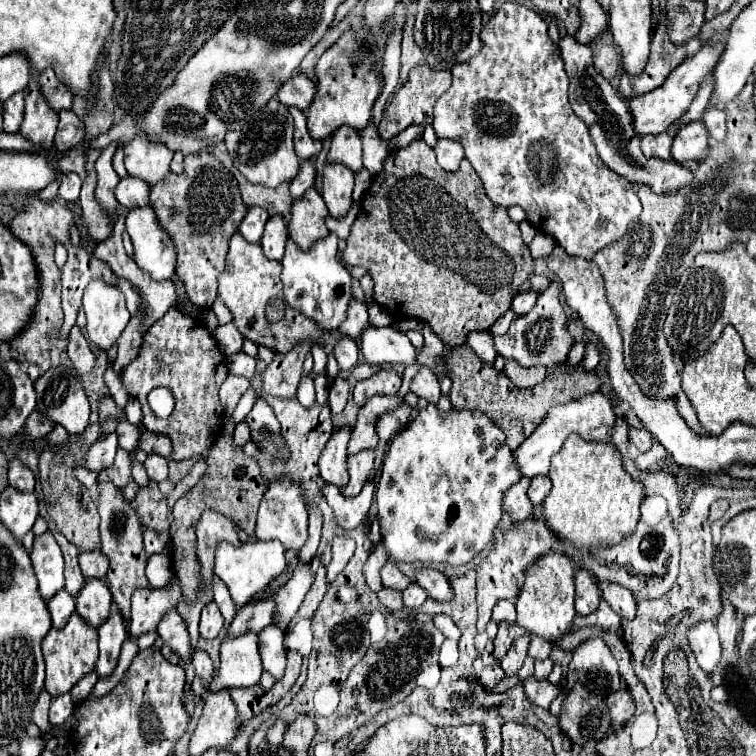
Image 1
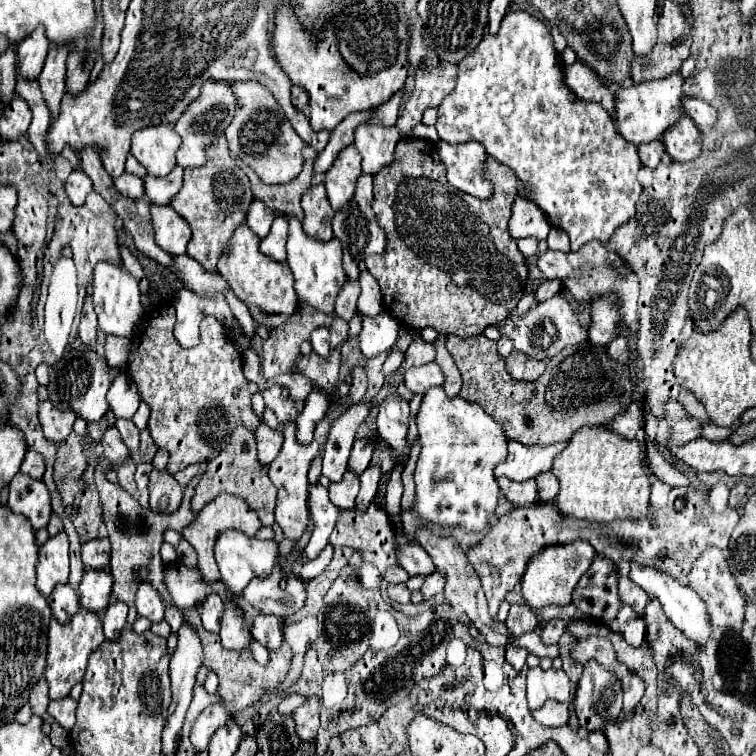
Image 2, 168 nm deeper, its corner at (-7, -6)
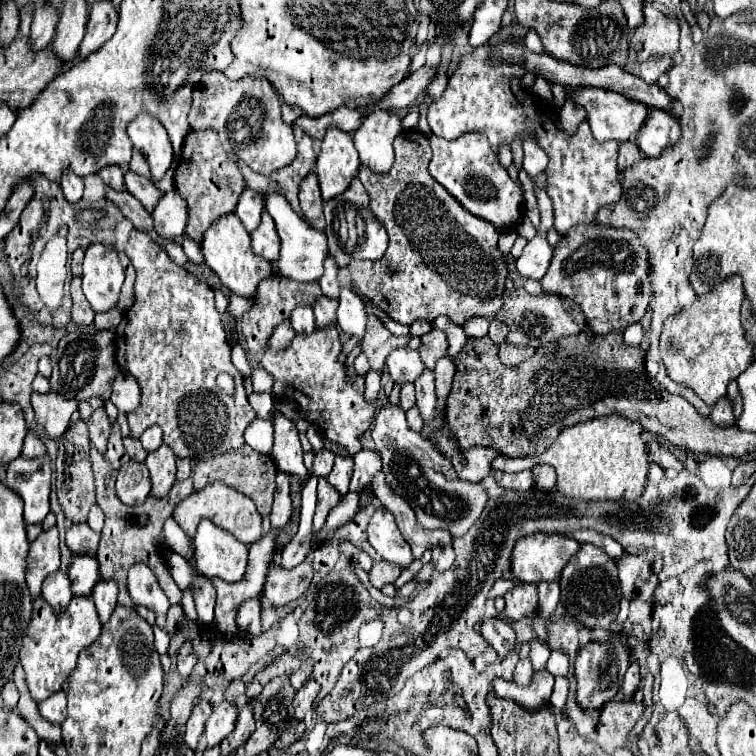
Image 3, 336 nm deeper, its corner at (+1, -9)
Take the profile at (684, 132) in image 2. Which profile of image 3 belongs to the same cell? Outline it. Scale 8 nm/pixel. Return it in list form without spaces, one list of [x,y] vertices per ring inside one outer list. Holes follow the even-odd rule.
[[[648,111],[644,127],[636,135],[636,145],[646,157],[656,157],[668,143],[680,139],[678,119],[668,111]]]

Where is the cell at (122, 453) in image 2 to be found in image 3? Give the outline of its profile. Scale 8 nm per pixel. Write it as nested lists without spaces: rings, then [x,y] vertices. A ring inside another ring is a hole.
[[[100,407],[92,413],[92,417],[88,419],[88,429],[90,429],[90,439],[96,445],[96,449],[100,449],[102,453],[106,451],[106,443],[108,443],[108,435],[110,435],[110,421],[106,411]]]

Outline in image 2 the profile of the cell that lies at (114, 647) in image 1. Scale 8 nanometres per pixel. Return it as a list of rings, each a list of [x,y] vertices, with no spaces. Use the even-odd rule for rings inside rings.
[[[118,602],[110,604],[110,608],[102,616],[106,640],[118,640],[120,638],[120,632],[126,626],[126,614],[128,614],[128,608],[124,608],[124,604],[118,604]]]

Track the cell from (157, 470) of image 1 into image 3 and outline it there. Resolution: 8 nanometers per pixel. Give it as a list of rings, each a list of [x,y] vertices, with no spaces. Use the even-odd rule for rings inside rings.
[[[154,425],[154,427],[148,427],[148,431],[142,433],[140,441],[142,441],[142,445],[144,445],[146,451],[152,451],[152,449],[160,447],[160,441],[162,441],[162,431],[160,431],[160,427],[156,427],[156,425]]]

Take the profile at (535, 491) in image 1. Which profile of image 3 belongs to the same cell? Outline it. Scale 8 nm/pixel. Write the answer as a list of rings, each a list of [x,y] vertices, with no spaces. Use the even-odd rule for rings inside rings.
[[[534,465],[532,467],[536,485],[542,487],[544,491],[550,491],[556,485],[556,471],[552,465]]]

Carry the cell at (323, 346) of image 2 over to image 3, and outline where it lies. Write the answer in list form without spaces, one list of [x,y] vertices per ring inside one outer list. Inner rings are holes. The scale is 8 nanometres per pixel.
[[[296,307],[290,313],[290,323],[294,327],[296,333],[312,333],[316,323],[314,323],[314,315],[312,315],[312,307]]]

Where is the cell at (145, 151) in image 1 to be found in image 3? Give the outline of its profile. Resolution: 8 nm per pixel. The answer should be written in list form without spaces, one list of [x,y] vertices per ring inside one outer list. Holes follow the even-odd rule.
[[[140,113],[128,123],[128,137],[134,143],[134,149],[146,157],[152,177],[162,179],[174,159],[164,125],[150,113]]]

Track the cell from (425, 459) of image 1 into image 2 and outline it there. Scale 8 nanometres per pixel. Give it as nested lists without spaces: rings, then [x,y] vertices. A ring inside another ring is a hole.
[[[432,388],[424,396],[416,424],[420,456],[414,470],[416,496],[410,508],[412,514],[426,526],[464,528],[470,534],[486,530],[500,496],[494,468],[508,456],[504,428],[478,404],[448,398],[442,388]]]

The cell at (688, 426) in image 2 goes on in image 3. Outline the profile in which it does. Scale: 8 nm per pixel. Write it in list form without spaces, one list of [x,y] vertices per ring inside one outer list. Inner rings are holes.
[[[728,397],[724,401],[720,401],[720,403],[714,405],[712,415],[710,415],[710,421],[714,421],[720,427],[734,425],[734,409],[732,409],[732,403],[730,403]]]

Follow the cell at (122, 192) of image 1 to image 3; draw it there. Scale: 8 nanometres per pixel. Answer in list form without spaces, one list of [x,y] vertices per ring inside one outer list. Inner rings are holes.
[[[110,165],[110,167],[104,167],[104,169],[100,169],[98,171],[98,175],[100,175],[100,179],[106,183],[106,185],[110,185],[112,189],[116,189],[116,191],[124,191],[124,171],[118,167],[118,165]]]

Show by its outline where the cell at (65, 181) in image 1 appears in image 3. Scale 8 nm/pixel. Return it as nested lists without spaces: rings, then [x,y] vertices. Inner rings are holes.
[[[64,171],[62,179],[60,179],[60,185],[62,185],[66,201],[78,203],[82,199],[82,191],[84,191],[84,179],[82,177],[74,175],[72,171]]]

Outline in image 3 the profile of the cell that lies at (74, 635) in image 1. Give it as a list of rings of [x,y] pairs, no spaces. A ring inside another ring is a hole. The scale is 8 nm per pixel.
[[[90,595],[72,597],[64,611],[54,611],[42,597],[36,597],[32,603],[32,617],[24,629],[24,641],[20,649],[20,663],[26,671],[26,685],[34,701],[42,701],[62,689],[62,683],[68,679],[70,671],[76,667],[80,649],[92,645],[102,631],[96,607]]]

